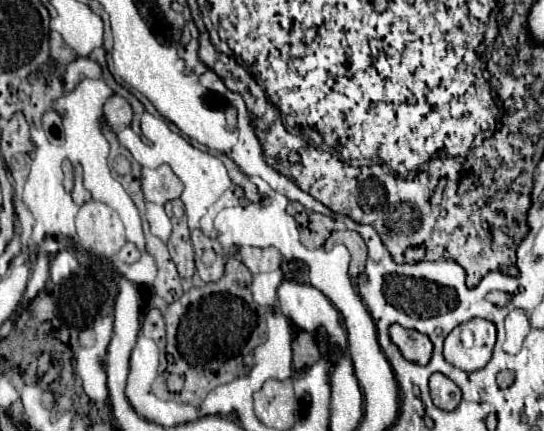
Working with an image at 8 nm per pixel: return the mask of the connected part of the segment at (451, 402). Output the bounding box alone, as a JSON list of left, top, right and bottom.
[429,373,461,411]

